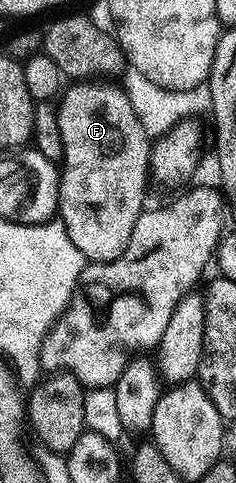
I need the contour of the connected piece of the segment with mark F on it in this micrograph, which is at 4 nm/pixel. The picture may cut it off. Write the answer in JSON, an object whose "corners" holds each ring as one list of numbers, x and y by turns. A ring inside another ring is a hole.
{"corners":[[91,83,72,84,72,89,70,86,62,94,57,105,59,126,63,132,64,156,59,175,57,217,62,221,69,239,73,239,77,251,81,251,84,259,91,263,102,263,117,259,123,254,125,247,129,247,133,223,137,223,137,219,143,214,143,196,147,193,147,181,149,185,152,142,133,113,122,88,114,89,111,85,105,85,109,83,89,84]]}

